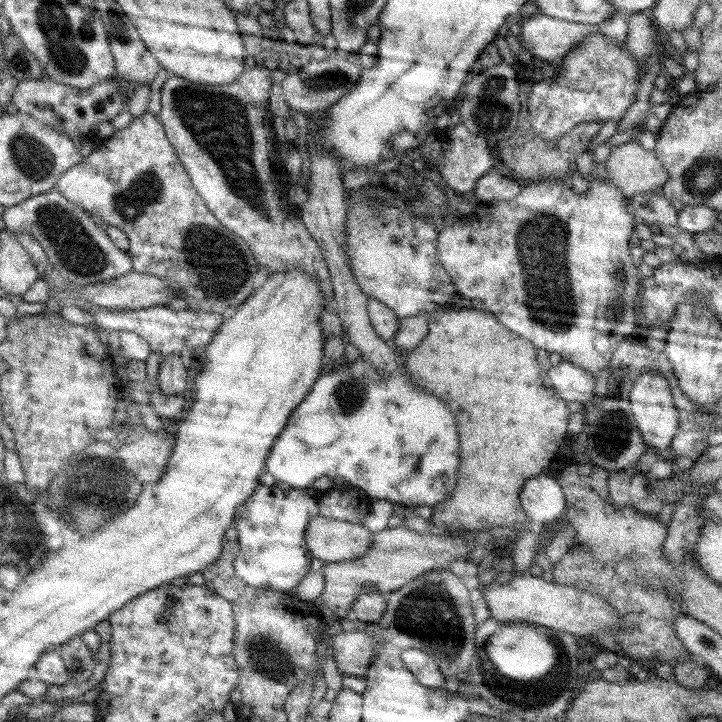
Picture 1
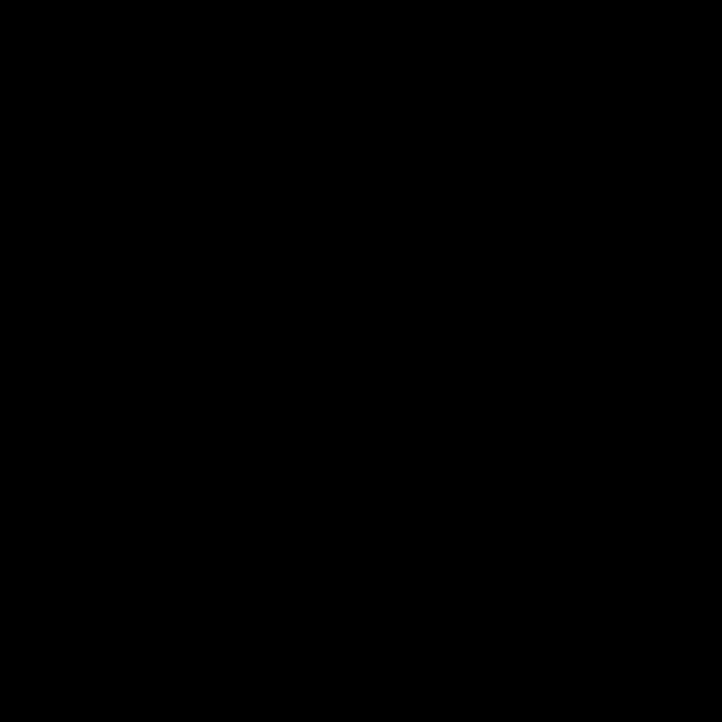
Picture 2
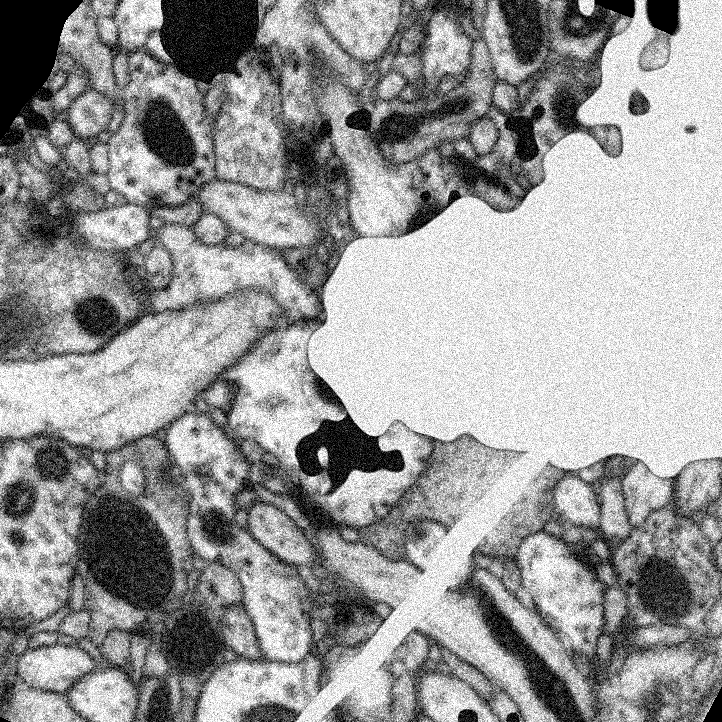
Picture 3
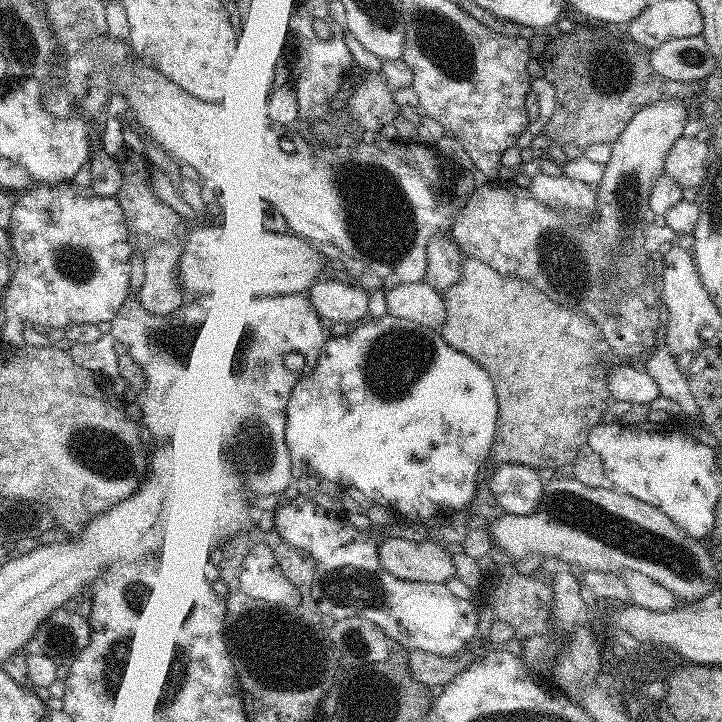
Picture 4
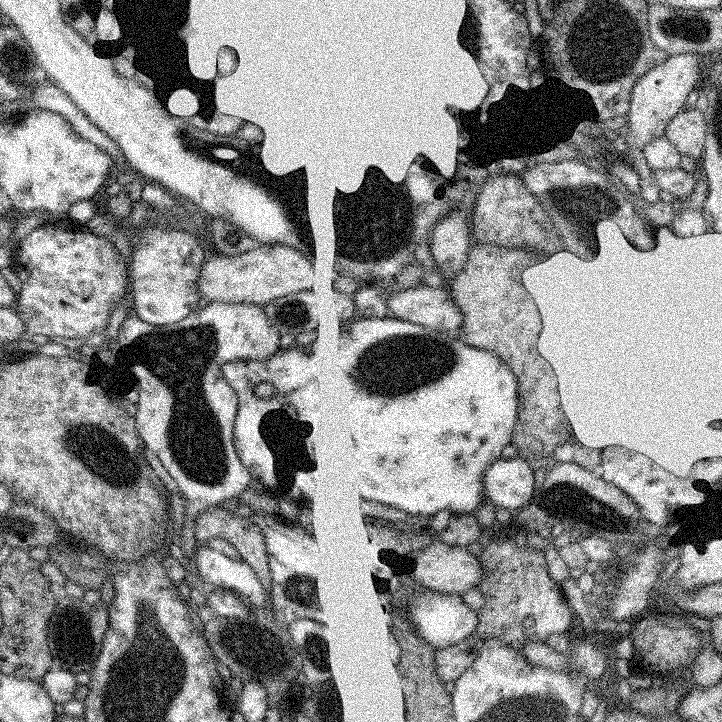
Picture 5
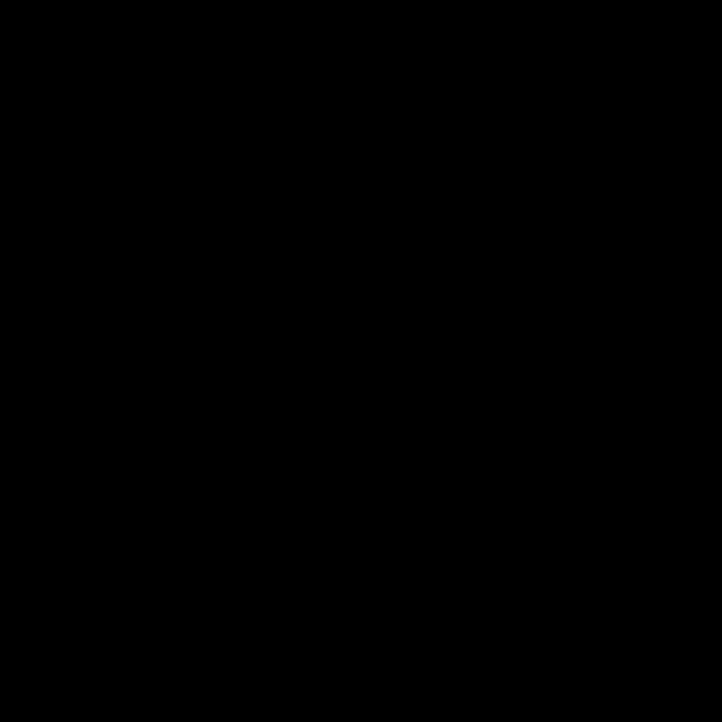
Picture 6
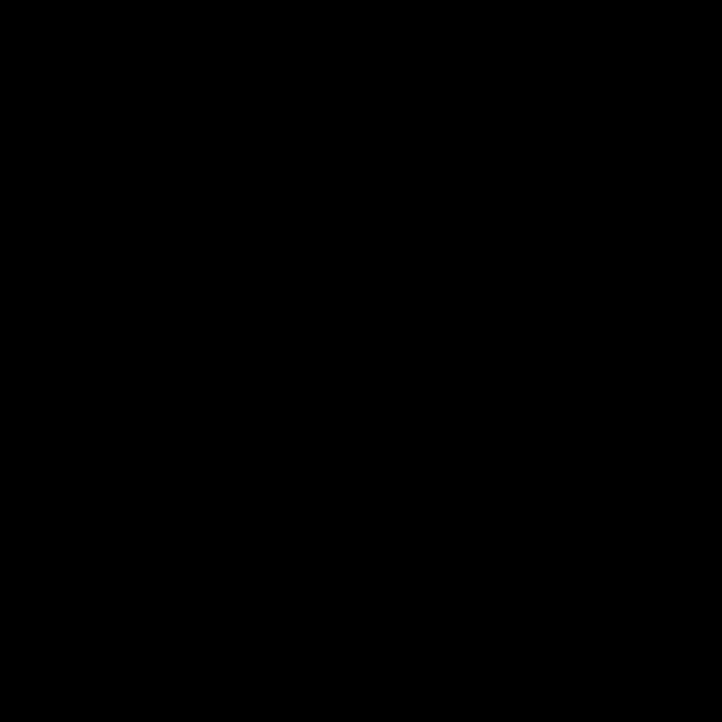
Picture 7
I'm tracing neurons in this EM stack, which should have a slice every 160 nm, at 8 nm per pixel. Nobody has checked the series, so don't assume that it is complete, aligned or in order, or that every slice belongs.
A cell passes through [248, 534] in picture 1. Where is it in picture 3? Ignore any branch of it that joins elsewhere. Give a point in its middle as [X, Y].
[208, 467]

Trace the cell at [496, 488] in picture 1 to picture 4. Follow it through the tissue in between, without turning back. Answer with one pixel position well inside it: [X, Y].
[548, 361]

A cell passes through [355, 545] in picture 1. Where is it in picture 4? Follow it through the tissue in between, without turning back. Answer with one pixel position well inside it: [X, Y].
[423, 561]

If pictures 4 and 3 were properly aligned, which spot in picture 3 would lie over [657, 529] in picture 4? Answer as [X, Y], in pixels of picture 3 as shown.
[533, 645]

